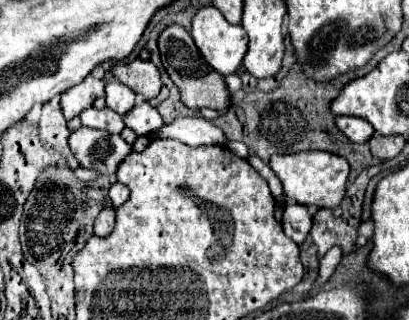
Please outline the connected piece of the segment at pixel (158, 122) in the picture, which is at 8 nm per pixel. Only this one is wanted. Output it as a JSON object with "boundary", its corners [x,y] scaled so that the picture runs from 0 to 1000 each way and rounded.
{"boundary":[[[364,322],[330,328],[301,372],[306,372],[306,391],[315,403],[325,403],[335,422],[369,422],[369,416],[389,409],[399,391],[389,347]]]}

